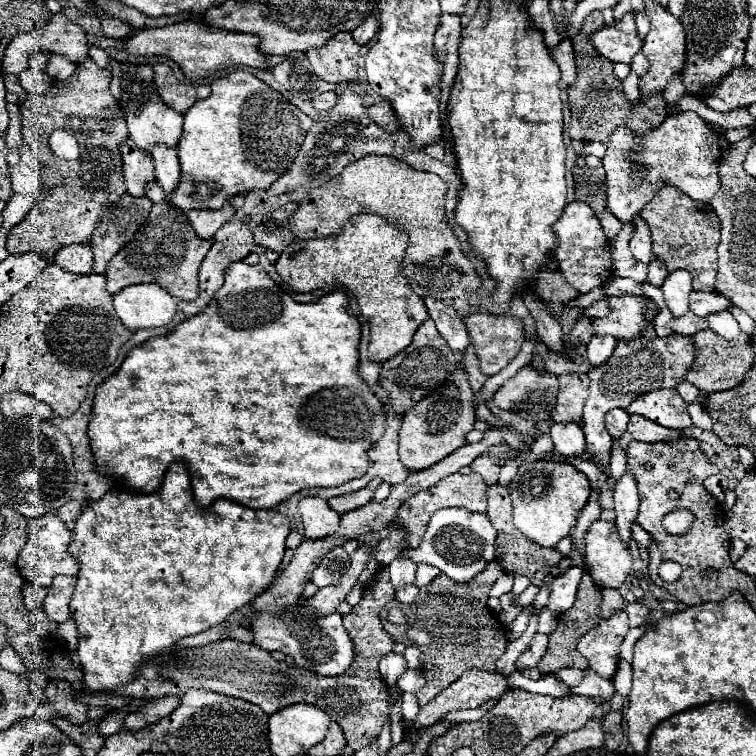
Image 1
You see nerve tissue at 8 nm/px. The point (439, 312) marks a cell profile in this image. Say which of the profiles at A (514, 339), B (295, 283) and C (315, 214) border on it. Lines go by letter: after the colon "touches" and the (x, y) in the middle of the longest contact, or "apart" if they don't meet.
A: touches (467, 330)
B: touches (426, 307)
C: touches (437, 298)

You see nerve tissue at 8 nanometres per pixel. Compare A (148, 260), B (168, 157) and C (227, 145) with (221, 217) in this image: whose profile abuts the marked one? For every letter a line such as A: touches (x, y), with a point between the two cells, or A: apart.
A: touches (195, 230)
B: apart
C: touches (208, 208)

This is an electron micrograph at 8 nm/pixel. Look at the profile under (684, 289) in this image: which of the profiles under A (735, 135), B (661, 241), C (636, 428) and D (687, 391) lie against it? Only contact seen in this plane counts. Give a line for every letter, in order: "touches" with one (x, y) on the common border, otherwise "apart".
A: apart
B: touches (688, 272)
C: apart
D: apart

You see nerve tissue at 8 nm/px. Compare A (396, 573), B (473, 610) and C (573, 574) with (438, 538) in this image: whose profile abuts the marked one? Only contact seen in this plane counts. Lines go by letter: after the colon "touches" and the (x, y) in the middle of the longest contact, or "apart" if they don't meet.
A: touches (408, 558)
B: touches (468, 581)
C: apart

